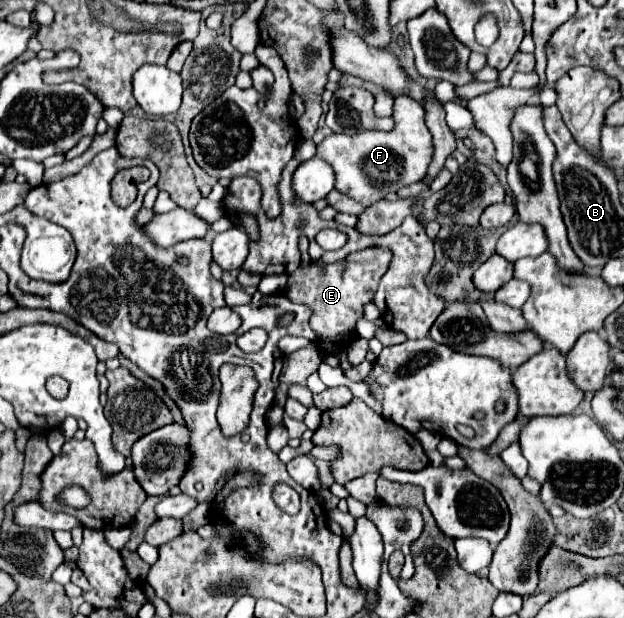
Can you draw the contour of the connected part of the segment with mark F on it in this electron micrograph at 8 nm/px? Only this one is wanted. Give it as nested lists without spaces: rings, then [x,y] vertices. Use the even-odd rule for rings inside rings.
[[[396,97],[392,117],[396,121],[396,129],[390,133],[384,133],[384,131],[364,131],[358,135],[336,135],[336,133],[332,133],[316,149],[316,155],[334,167],[336,189],[340,193],[346,193],[348,197],[360,201],[366,207],[384,199],[384,195],[390,191],[396,193],[402,185],[422,181],[426,171],[428,171],[428,165],[432,161],[432,135],[424,123],[424,107],[412,97]]]

